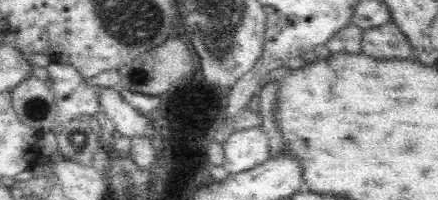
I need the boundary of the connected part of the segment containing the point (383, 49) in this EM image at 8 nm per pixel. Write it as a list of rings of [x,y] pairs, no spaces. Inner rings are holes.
[[[391,20],[379,27],[362,29],[362,54],[375,59],[413,59],[413,46]]]

